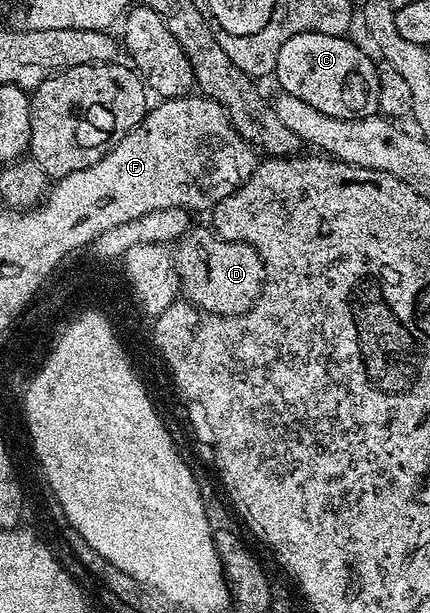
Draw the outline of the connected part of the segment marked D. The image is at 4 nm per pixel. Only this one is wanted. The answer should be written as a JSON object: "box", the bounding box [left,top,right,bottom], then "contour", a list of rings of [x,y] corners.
{"box":[173,227,263,316],"contour":[[[210,227],[188,228],[177,242],[173,261],[182,299],[194,304],[200,312],[240,316],[248,312],[263,293],[263,260],[259,252],[248,244],[222,240]]]}

